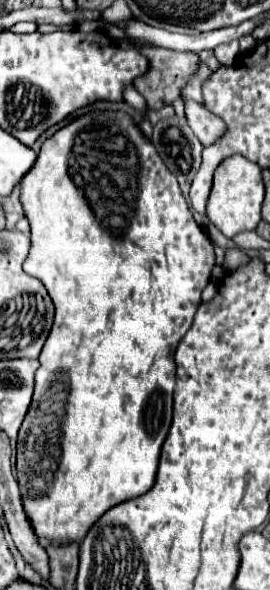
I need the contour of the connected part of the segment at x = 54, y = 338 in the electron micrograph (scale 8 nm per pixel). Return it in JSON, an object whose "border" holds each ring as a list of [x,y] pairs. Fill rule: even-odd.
{"border":[[[88,111],[76,117],[74,121],[70,121],[66,127],[58,129],[52,137],[48,137],[38,151],[36,163],[20,181],[20,203],[24,207],[26,219],[30,221],[30,229],[32,229],[32,247],[24,261],[24,271],[44,283],[48,295],[54,301],[56,315],[46,345],[40,353],[34,399],[18,435],[18,445],[16,445],[18,483],[26,499],[24,501],[26,515],[30,517],[40,541],[70,543],[70,541],[82,541],[90,523],[98,521],[98,517],[106,509],[126,499],[134,499],[146,493],[154,485],[160,447],[172,423],[172,391],[176,385],[174,351],[194,321],[194,313],[200,305],[202,289],[208,285],[210,271],[216,265],[216,253],[214,253],[214,243],[196,223],[176,177],[168,171],[158,151],[154,151],[150,139],[140,131],[138,123],[126,111]]]}

